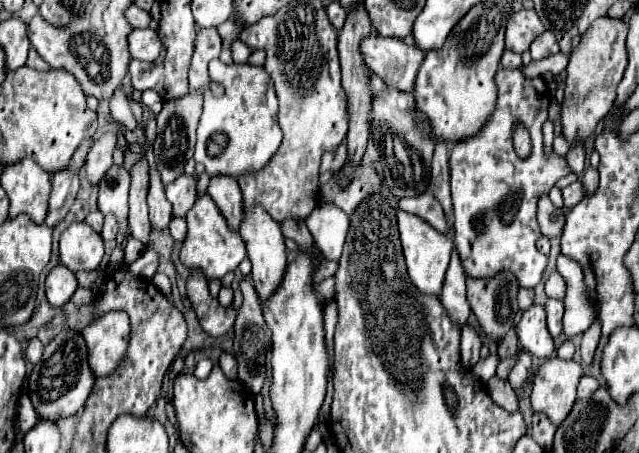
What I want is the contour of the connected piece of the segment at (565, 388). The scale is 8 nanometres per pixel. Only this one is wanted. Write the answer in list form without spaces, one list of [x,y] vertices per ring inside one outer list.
[[[557,356],[547,358],[533,378],[531,408],[543,412],[551,422],[561,424],[575,404],[581,376],[581,364],[575,360],[561,360]]]

